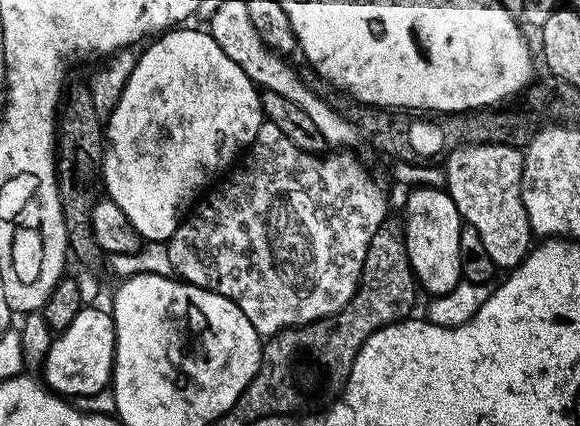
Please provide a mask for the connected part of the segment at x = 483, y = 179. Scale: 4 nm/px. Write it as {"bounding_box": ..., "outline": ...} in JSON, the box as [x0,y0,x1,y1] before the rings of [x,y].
{"bounding_box":[446,144,533,268],"outline":[[[505,144],[459,146],[446,155],[447,195],[457,204],[457,212],[466,225],[477,228],[489,257],[497,268],[514,268],[527,257],[533,235],[525,204],[521,200],[523,150]]]}

